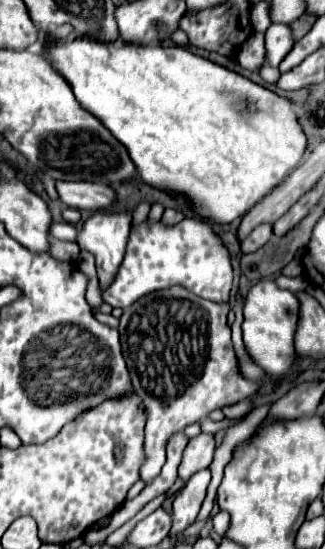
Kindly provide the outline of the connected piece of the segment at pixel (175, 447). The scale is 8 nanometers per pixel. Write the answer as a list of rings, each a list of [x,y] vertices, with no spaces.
[[[178,432],[168,442],[168,460],[166,460],[166,482],[164,486],[172,486],[178,478],[178,466],[182,462],[182,452],[188,444],[188,436],[184,432]]]

